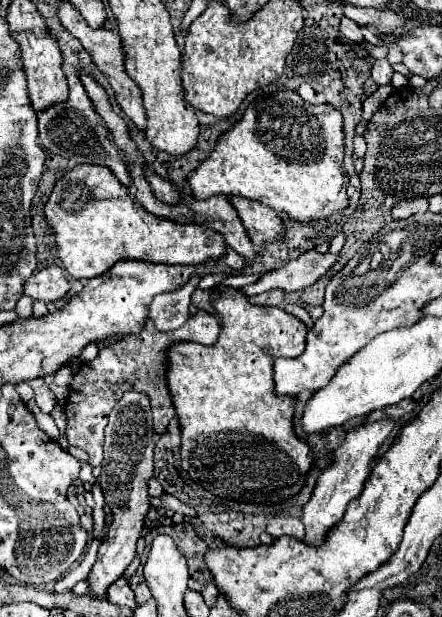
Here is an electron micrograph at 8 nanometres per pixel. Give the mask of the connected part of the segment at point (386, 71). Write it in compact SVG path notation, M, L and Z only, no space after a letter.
M379 59L373 63L373 71L371 77L377 85L389 85L391 77L393 77L393 65L387 59Z

